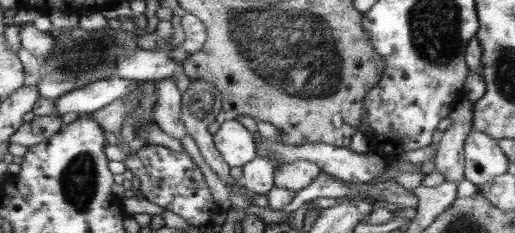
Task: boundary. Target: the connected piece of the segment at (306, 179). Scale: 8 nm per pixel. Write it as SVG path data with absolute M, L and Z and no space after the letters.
M310 161L287 163L284 167L275 169L274 185L297 194L300 189L308 187L321 172L320 168Z

